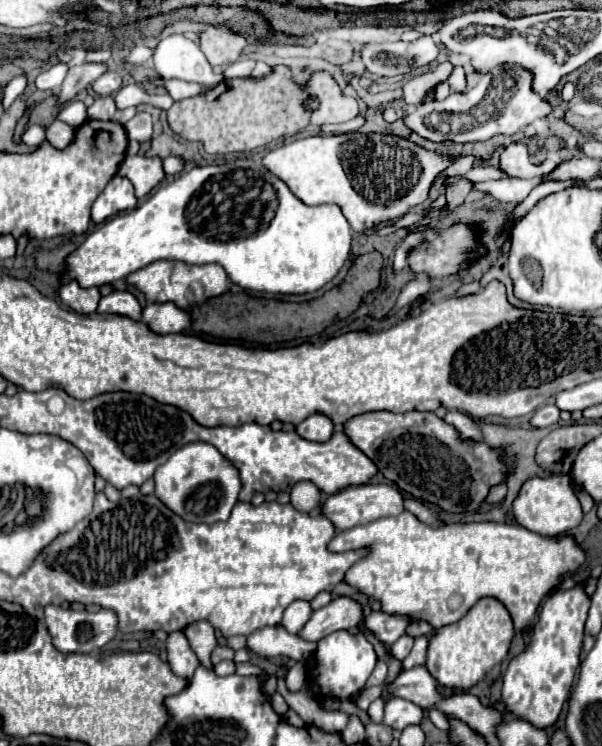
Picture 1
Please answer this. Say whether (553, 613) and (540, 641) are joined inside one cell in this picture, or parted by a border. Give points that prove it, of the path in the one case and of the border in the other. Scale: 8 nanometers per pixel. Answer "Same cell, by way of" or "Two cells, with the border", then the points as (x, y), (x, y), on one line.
Same cell, by way of (551, 629)

